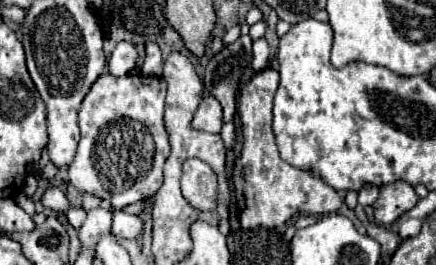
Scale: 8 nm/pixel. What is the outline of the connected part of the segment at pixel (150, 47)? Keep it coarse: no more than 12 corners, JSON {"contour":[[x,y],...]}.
{"contour":[[146,42],[144,76],[162,76],[162,56],[154,42]]}

